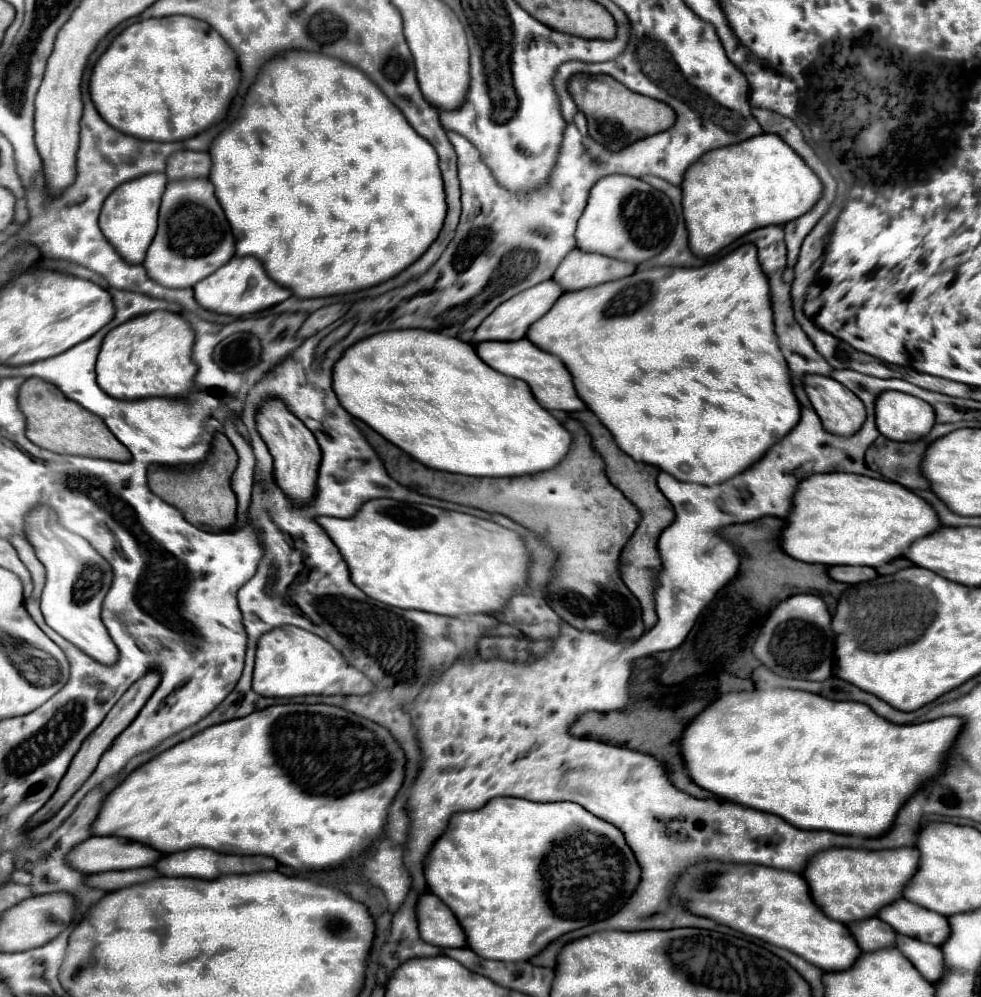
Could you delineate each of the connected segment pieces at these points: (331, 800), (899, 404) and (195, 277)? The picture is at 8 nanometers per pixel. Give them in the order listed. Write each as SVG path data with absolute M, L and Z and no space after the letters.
M296 703L272 705L242 719L212 725L202 733L194 735L192 739L178 743L176 747L160 753L146 765L138 767L104 801L100 815L94 821L94 835L116 835L124 839L136 839L166 855L192 847L206 847L228 855L266 855L276 859L280 865L292 867L296 871L304 869L318 871L326 867L338 867L344 861L358 857L372 845L372 841L376 841L382 835L382 831L386 831L386 817L394 797L402 789L404 775L406 775L406 755L396 737L386 727L332 705L296 705Z
M884 391L876 399L876 427L890 441L918 441L930 433L934 423L932 405L918 397Z
M184 179L168 183L162 195L158 233L146 253L144 267L156 283L170 289L188 289L212 275L234 257L234 237L230 223L214 195L208 179Z

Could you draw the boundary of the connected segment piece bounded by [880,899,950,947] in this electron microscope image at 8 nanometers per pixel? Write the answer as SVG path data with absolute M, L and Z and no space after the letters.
M902 899L902 903L894 903L894 907L886 907L880 919L900 935L908 935L936 947L944 945L950 937L950 923L944 915L926 911L906 899Z

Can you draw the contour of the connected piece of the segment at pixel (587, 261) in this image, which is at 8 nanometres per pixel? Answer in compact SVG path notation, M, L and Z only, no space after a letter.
M570 251L554 273L554 281L564 291L580 291L600 283L618 281L634 273L634 263L606 259L604 255L586 255L584 251Z

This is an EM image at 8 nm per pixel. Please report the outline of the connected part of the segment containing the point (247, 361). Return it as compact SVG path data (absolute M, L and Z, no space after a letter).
M236 333L218 343L214 361L226 371L248 371L258 365L262 349L252 333Z

